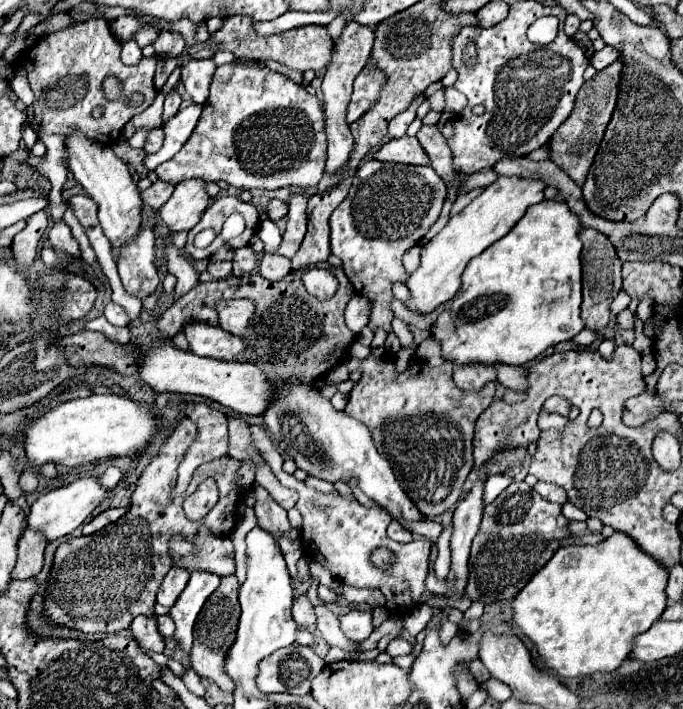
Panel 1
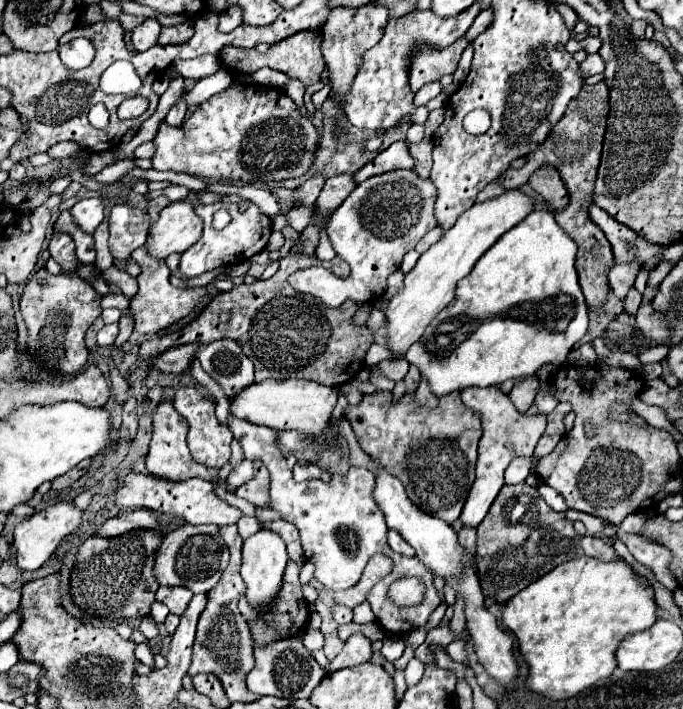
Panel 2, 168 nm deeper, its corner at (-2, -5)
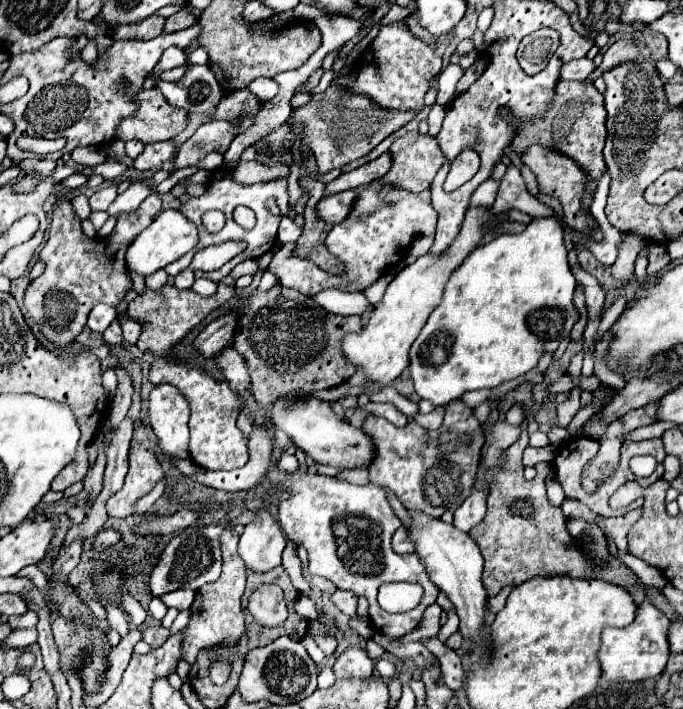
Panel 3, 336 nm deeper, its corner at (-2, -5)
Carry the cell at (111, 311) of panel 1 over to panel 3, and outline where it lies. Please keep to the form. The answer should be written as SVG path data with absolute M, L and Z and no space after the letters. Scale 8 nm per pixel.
M96 304L88 316L88 328L94 332L104 332L110 322L116 320L116 308L106 304Z

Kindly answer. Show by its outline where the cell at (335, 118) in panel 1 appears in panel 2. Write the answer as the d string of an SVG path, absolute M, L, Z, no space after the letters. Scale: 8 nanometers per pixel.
M378 2L360 6L360 8L336 6L328 14L326 22L322 24L322 28L320 28L322 38L324 38L322 40L322 54L324 54L326 66L330 70L330 82L332 82L332 90L338 96L336 104L340 110L342 110L340 100L346 94L346 88L350 88L350 84L354 80L354 72L358 70L358 64L362 62L362 52L366 52L366 48L372 48L374 44L378 44L386 24L388 24L388 8Z

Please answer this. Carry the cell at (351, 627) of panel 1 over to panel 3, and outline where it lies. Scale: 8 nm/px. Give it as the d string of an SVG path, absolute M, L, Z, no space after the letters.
M350 646L336 658L332 668L336 678L370 678L374 672L374 660L364 648Z

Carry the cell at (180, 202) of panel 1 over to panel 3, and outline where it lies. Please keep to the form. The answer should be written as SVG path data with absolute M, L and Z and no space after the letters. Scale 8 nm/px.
M162 210L156 216L156 220L142 234L138 234L134 238L134 242L128 246L126 264L134 272L138 272L142 276L150 276L156 270L168 266L170 262L174 262L180 256L184 256L186 252L190 252L196 244L198 244L198 228L194 226L194 222L186 220L186 216L180 214L180 210Z

